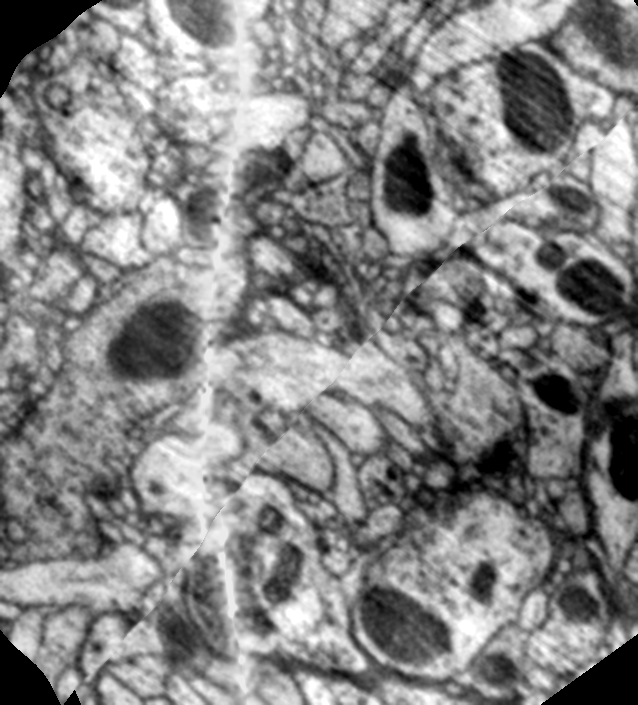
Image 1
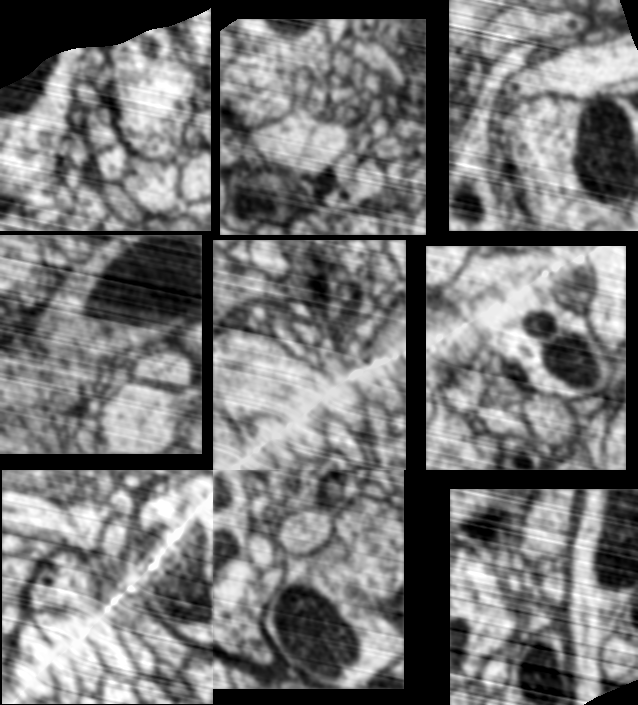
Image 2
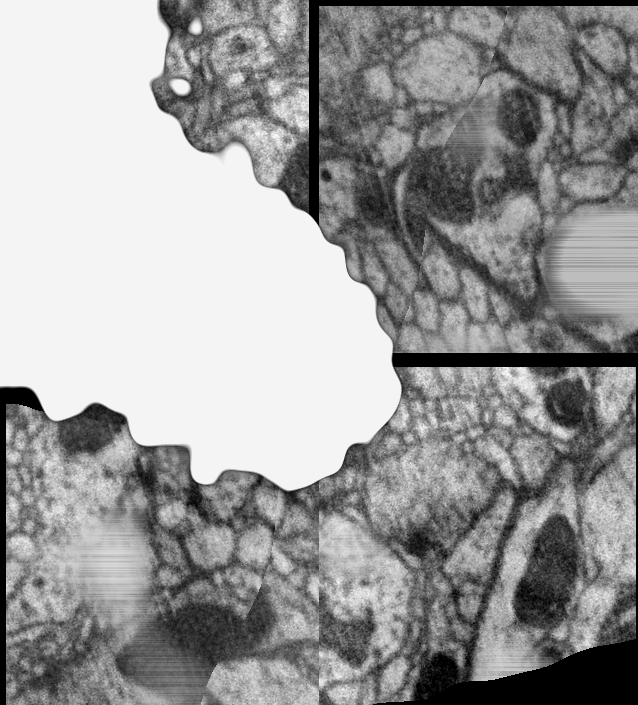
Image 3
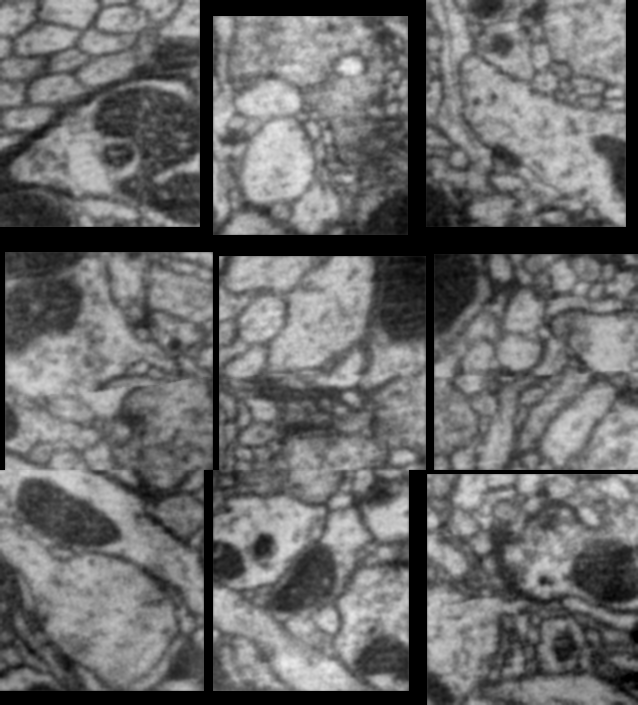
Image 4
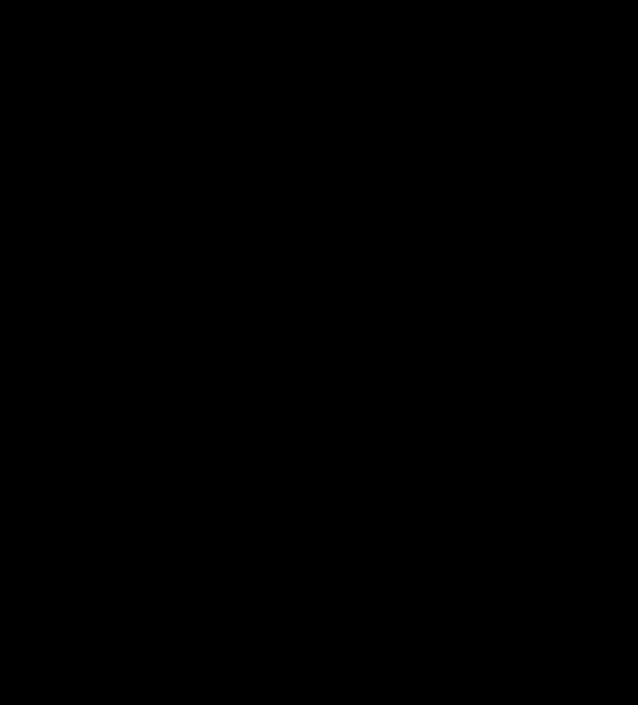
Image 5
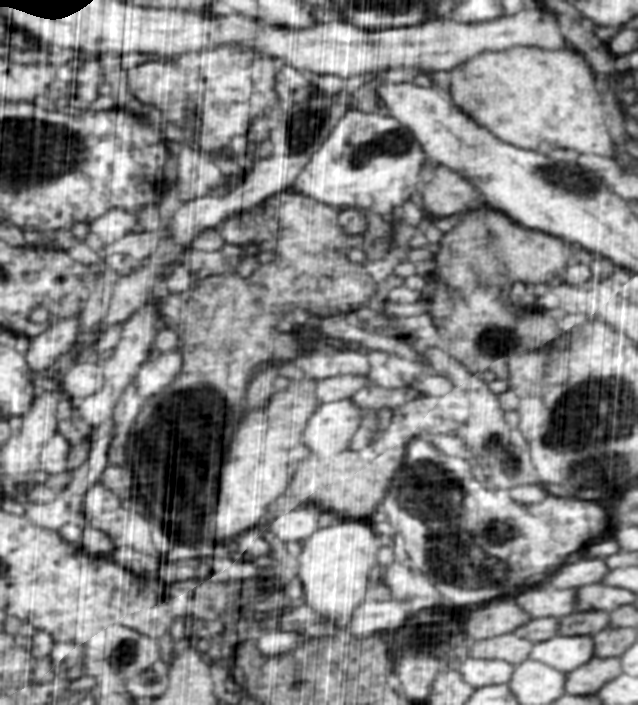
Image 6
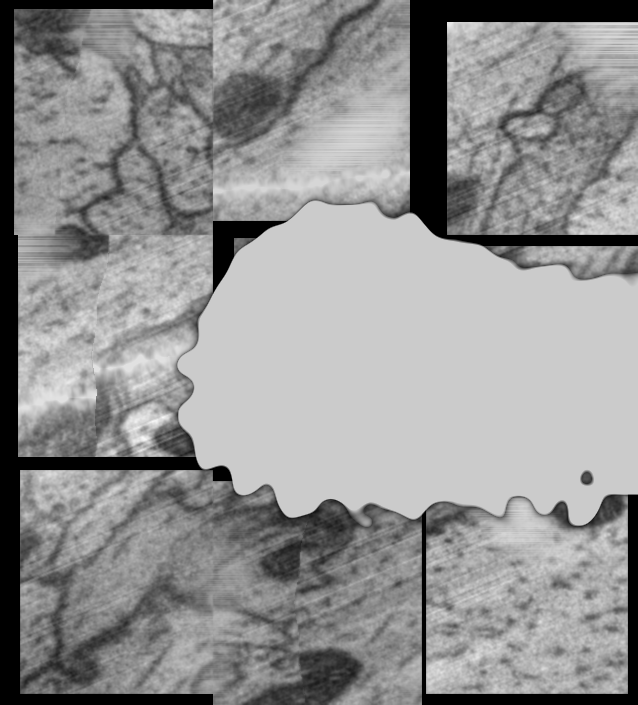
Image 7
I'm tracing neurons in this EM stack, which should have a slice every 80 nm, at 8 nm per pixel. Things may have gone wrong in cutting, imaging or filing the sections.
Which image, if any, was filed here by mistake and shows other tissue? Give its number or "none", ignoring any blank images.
7

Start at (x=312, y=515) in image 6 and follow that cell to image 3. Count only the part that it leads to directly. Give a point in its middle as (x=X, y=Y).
(x=483, y=23)

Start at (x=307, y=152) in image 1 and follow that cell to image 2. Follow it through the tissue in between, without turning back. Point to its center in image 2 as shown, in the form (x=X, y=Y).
(x=367, y=181)

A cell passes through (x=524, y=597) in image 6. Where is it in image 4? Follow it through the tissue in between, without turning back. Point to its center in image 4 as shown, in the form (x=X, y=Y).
(x=53, y=88)

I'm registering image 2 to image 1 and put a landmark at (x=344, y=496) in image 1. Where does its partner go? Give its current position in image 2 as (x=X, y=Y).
(x=287, y=494)

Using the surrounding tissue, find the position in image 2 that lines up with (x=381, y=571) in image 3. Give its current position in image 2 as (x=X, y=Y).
(x=459, y=570)

